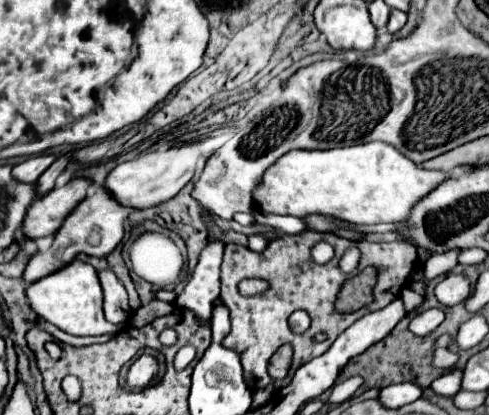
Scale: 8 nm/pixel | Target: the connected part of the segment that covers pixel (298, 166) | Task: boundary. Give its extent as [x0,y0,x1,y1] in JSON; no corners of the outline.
[253,141,449,225]

